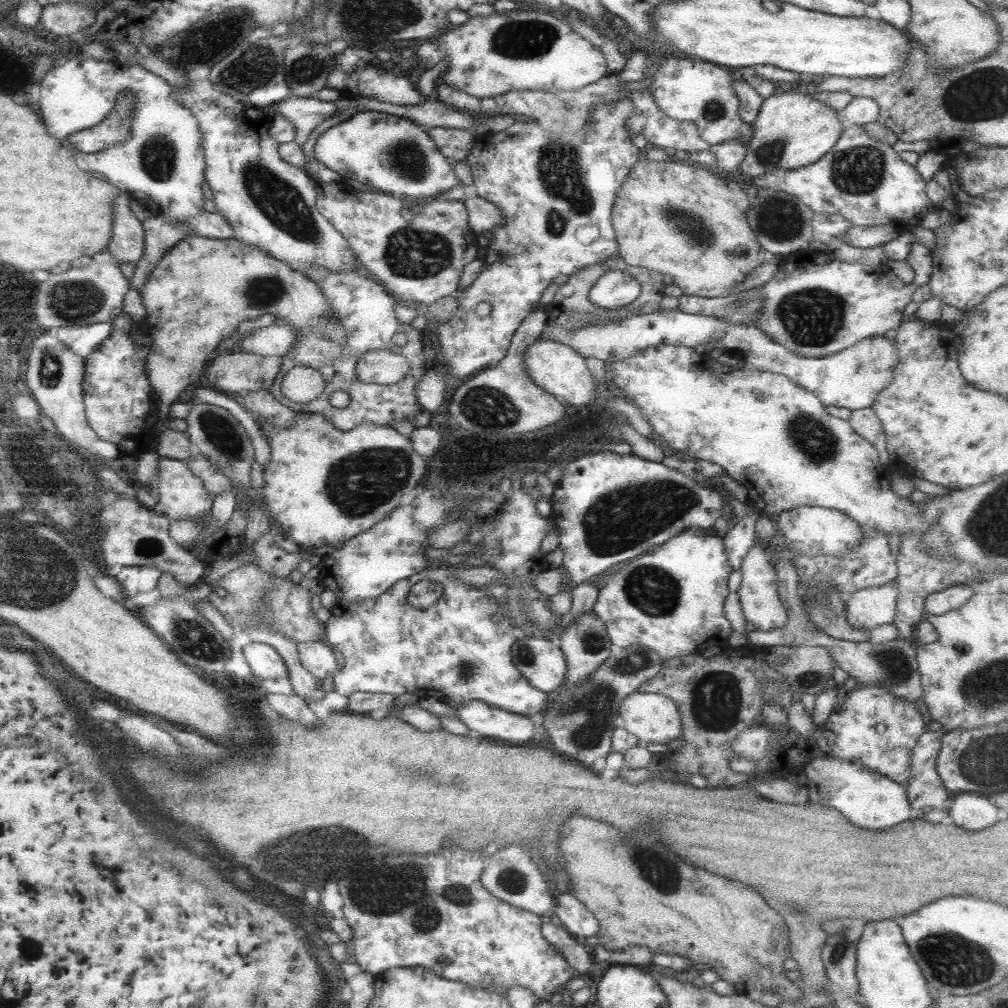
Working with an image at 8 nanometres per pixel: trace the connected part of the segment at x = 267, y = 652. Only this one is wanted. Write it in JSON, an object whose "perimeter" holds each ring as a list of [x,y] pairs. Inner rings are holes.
{"perimeter":[[[249,641],[243,646],[242,654],[255,678],[259,680],[287,678],[287,667],[283,659],[268,644]]]}

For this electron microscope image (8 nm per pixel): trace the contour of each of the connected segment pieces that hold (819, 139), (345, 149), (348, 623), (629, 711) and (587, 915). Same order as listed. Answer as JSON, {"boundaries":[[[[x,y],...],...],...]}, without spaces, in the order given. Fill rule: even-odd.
{"boundaries":[[[[803,84],[787,87],[786,91],[763,99],[755,120],[751,122],[751,128],[750,142],[745,145],[745,154],[739,165],[739,177],[743,175],[763,176],[773,169],[794,169],[813,164],[837,143],[842,132],[837,111],[834,111],[829,105],[813,99],[809,95],[809,86]]],[[[359,111],[335,126],[327,128],[317,136],[313,156],[325,168],[334,170],[340,176],[351,177],[357,182],[371,186],[373,190],[401,198],[411,211],[425,200],[440,198],[441,194],[458,183],[451,164],[441,152],[437,151],[424,129],[408,119],[382,112]]],[[[433,565],[407,578],[392,584],[388,590],[377,598],[361,600],[349,604],[343,614],[347,620],[327,620],[323,626],[325,640],[332,650],[339,652],[343,658],[343,666],[331,676],[331,686],[334,692],[341,696],[349,696],[353,692],[385,693],[396,696],[414,694],[415,690],[425,690],[427,694],[439,692],[449,706],[459,706],[469,700],[479,700],[489,704],[491,708],[501,708],[513,714],[519,714],[538,723],[539,710],[550,695],[533,688],[528,680],[513,666],[511,660],[512,642],[518,632],[509,623],[505,603],[501,608],[497,601],[487,593],[486,587],[477,587],[459,583],[451,577],[451,571]],[[419,580],[431,580],[438,584],[440,597],[435,604],[425,609],[416,609],[407,604],[406,596],[411,585]],[[495,614],[501,615],[499,622],[493,622]]],[[[632,692],[621,700],[617,714],[619,724],[637,739],[637,746],[668,744],[679,737],[679,733],[681,733],[677,705],[668,696],[657,693]]],[[[569,892],[555,894],[553,912],[570,936],[582,941],[593,941],[598,928],[597,919]]]]}

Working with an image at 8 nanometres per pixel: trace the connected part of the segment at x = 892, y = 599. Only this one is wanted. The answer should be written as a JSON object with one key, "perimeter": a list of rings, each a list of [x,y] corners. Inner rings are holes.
{"perimeter":[[[895,580],[851,593],[845,598],[847,623],[865,633],[881,624],[892,623],[897,593]]]}

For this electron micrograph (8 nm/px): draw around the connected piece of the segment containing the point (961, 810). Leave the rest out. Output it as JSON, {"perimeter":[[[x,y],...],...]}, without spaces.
{"perimeter":[[[959,793],[949,800],[946,822],[963,830],[983,830],[998,822],[992,801],[971,793]]]}

